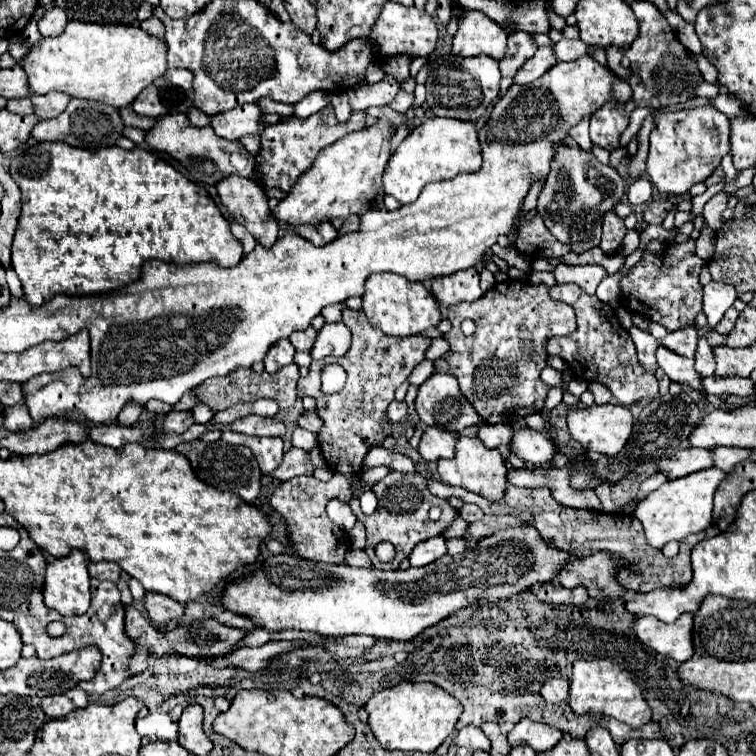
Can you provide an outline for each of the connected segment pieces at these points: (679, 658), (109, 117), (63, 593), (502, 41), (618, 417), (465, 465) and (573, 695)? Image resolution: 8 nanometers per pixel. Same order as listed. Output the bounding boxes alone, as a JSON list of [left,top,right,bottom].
[[635,613,693,663],[33,99,123,149],[43,549,89,617],[453,9,507,59],[567,403,633,457],[437,437,507,501],[569,659,651,729]]

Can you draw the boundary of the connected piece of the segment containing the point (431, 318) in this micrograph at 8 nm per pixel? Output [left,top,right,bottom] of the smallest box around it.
[363,273,441,337]

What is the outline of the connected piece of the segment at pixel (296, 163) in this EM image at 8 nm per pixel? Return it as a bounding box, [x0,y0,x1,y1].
[255,105,365,193]

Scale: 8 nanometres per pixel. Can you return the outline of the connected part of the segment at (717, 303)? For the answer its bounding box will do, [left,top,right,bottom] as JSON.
[703,281,737,327]

